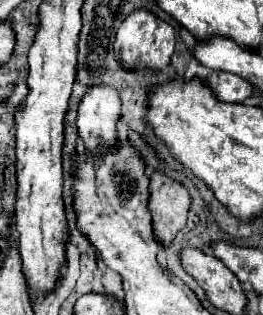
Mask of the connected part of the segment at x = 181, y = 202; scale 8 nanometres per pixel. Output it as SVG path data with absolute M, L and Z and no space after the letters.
M159 171L151 175L149 187L151 187L149 209L153 215L155 239L163 245L169 245L173 237L179 233L179 229L185 227L191 195L187 187L169 179Z

